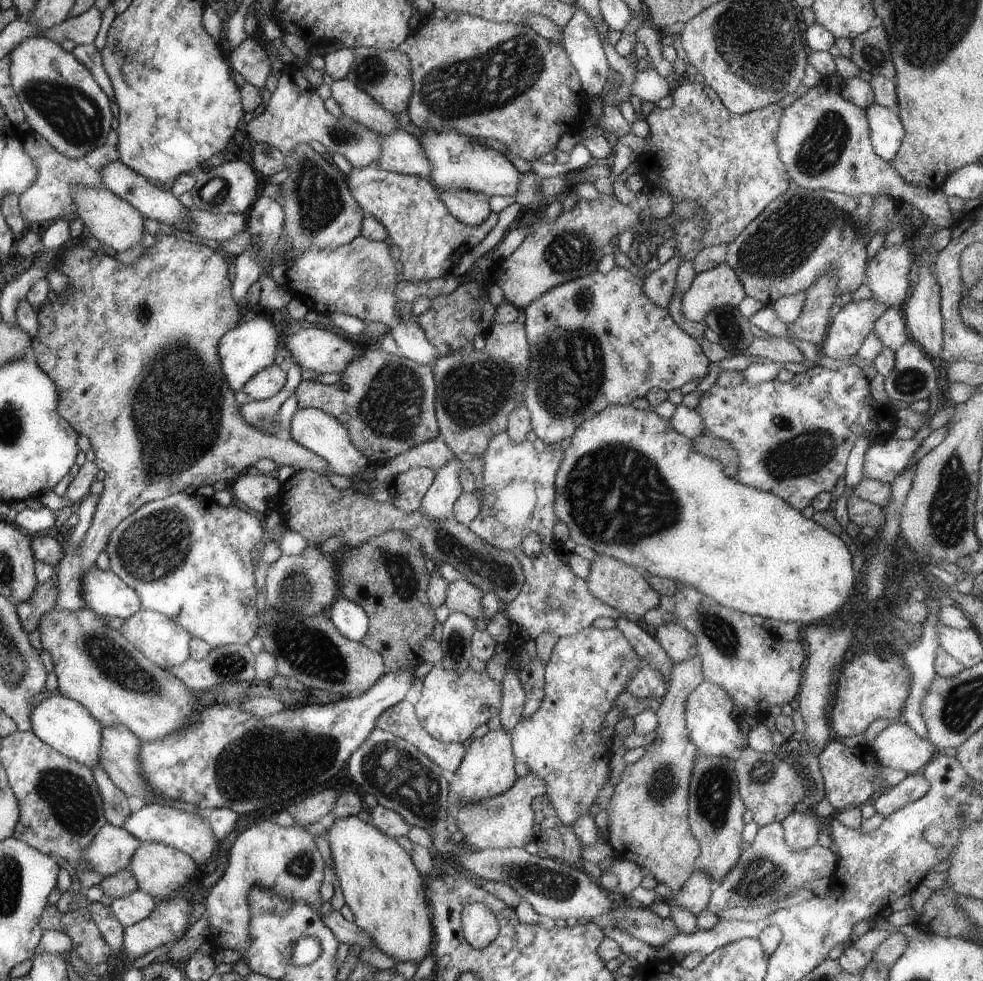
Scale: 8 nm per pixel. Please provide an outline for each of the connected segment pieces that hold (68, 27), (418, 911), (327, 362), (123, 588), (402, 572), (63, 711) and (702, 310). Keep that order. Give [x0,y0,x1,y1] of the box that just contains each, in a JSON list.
[[43,6,102,45],[327,816,433,963],[284,324,355,374],[80,566,142,620],[336,531,437,670],[31,693,104,768],[681,262,744,323]]

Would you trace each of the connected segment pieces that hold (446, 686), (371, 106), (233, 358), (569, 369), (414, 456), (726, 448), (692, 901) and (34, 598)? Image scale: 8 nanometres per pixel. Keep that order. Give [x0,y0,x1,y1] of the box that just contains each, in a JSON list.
[[415,665,502,745],[330,77,399,134],[218,313,278,391],[524,267,718,447],[375,438,454,482],[693,434,740,477],[670,868,715,916],[15,562,61,632]]

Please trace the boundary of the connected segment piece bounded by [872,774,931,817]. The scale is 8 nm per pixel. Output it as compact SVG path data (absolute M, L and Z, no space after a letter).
M923 774L908 775L894 788L888 788L876 795L872 804L878 814L887 817L896 809L923 797L930 787L930 783Z

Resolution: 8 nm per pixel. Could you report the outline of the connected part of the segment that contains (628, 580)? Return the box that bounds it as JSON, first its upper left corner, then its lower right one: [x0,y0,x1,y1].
[586,555,661,618]

